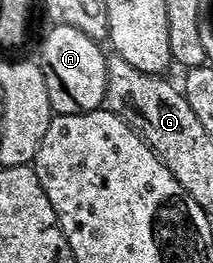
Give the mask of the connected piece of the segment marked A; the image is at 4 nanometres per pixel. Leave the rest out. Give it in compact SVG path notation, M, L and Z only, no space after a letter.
M60 25L45 39L39 62L47 81L48 97L56 116L80 115L87 111L100 111L111 91L111 67L105 64L102 44L74 27Z

